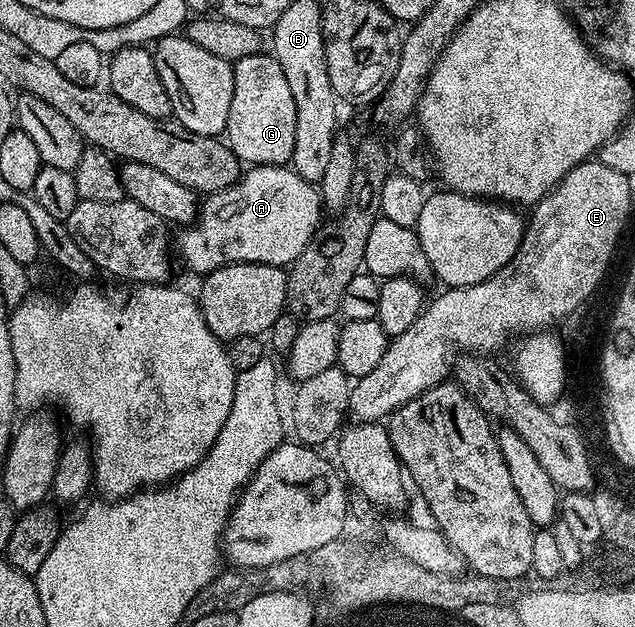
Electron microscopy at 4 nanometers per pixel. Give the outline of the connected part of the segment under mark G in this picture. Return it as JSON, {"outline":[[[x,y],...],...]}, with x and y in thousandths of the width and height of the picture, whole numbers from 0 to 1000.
{"outline":[[[406,81],[398,89],[370,97],[365,123],[369,150],[362,156],[356,206],[359,236],[384,265],[452,263],[463,246],[466,177],[463,150],[457,150],[457,136],[450,131],[444,105],[433,89]]]}

